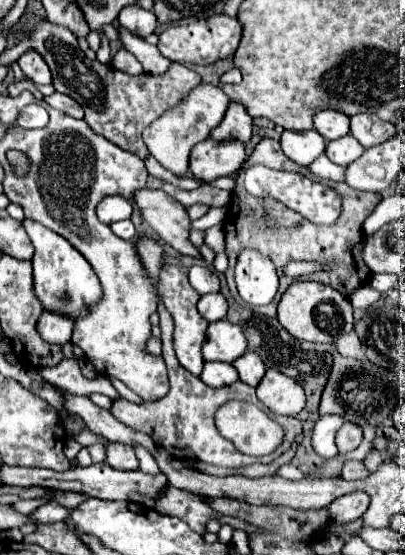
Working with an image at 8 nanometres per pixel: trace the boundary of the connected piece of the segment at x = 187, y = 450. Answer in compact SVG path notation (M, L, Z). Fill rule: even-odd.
M158 298L158 314L160 314L160 330L162 330L162 358L168 366L168 378L170 378L170 392L156 400L156 402L146 402L142 406L132 404L124 398L116 400L114 406L110 408L110 412L124 422L126 426L150 434L154 438L154 442L158 442L162 448L170 450L172 456L186 460L202 460L214 466L224 466L224 468L240 468L240 466L248 466L254 462L262 462L262 464L270 464L274 458L278 458L284 450L290 448L290 444L294 442L294 436L298 432L302 432L302 422L296 416L280 416L268 410L268 406L264 406L258 398L252 386L246 386L244 382L234 382L232 386L224 386L224 388L210 388L206 386L198 376L190 374L186 368L180 366L180 362L176 360L174 348L172 348L172 330L174 330L174 322L168 314L168 310L162 306L162 298ZM230 400L242 400L242 402L254 402L258 408L262 408L270 418L274 418L278 424L282 424L282 428L286 430L286 438L282 442L282 446L278 446L278 450L270 456L262 456L262 458L254 458L254 456L246 456L240 450L234 448L234 444L226 438L222 438L214 426L214 412Z

